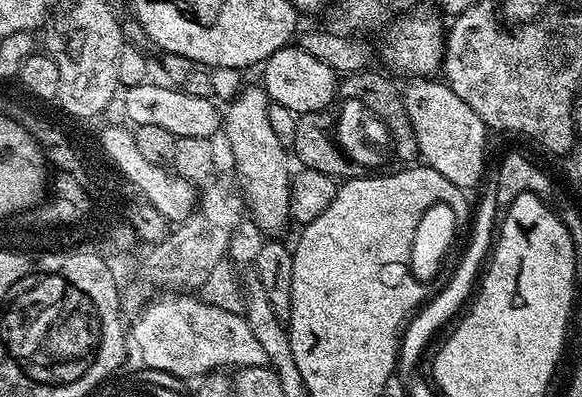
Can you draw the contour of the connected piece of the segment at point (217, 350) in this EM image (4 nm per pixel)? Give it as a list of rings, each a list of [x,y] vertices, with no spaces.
[[[165,293],[162,299],[154,298],[146,302],[140,308],[141,316],[131,323],[131,343],[137,346],[136,353],[139,359],[147,362],[151,370],[162,370],[163,373],[173,374],[184,381],[196,380],[218,369],[235,367],[242,369],[247,367],[264,367],[269,362],[267,353],[259,345],[255,333],[251,333],[251,325],[245,320],[244,315],[227,313],[215,305],[205,302],[204,299],[193,293]]]

